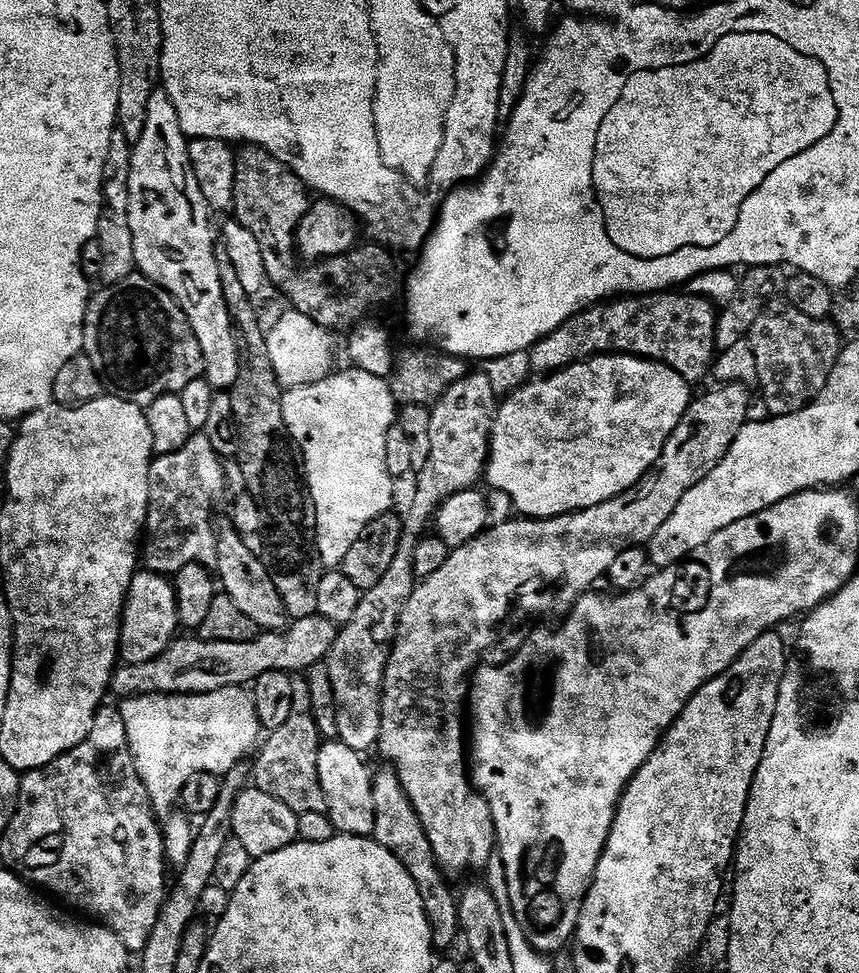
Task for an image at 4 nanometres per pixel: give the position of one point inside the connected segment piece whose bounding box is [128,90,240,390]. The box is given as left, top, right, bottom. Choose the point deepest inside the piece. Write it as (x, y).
(172, 238)

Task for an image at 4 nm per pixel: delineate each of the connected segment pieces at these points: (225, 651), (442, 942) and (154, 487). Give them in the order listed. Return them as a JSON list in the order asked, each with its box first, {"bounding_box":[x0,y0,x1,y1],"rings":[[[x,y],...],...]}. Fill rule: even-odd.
[{"bounding_box":[110,614,337,698],"rings":[[[319,614],[307,616],[301,620],[292,620],[288,627],[278,632],[261,631],[250,642],[214,642],[213,640],[173,639],[172,645],[158,658],[141,664],[124,664],[117,667],[112,674],[110,685],[111,695],[119,698],[129,696],[151,696],[153,694],[167,694],[169,696],[193,696],[194,694],[206,694],[214,690],[222,690],[233,686],[251,686],[256,683],[262,674],[271,672],[286,672],[289,674],[304,674],[315,664],[325,663],[328,651],[336,641],[337,625],[330,623]]]},{"bounding_box":[371,766,460,949],"rings":[[[384,766],[380,773],[377,771],[373,775],[372,789],[374,790],[374,830],[371,839],[386,846],[386,850],[390,850],[390,854],[394,854],[394,858],[398,858],[398,862],[402,862],[402,866],[406,866],[410,878],[414,878],[414,886],[418,886],[418,894],[422,894],[422,906],[426,910],[426,918],[430,922],[430,930],[432,931],[433,949],[448,948],[455,940],[458,940],[460,932],[460,906],[457,893],[455,891],[452,893],[451,886],[447,884],[449,881],[446,879],[444,869],[434,858],[430,838],[426,838],[426,830],[422,830],[422,822],[418,822],[418,816],[414,814],[414,806],[406,798],[406,792],[402,790],[398,774],[393,772],[391,767]]]},{"bounding_box":[142,434,225,574],"rings":[[[193,434],[182,446],[182,450],[174,450],[174,454],[156,456],[150,466],[150,498],[148,499],[148,517],[144,523],[146,535],[142,540],[142,564],[147,571],[161,574],[174,574],[182,570],[182,566],[201,564],[211,569],[218,558],[216,549],[217,525],[212,524],[212,511],[224,492],[225,461],[210,446],[210,438],[203,434]]]}]

